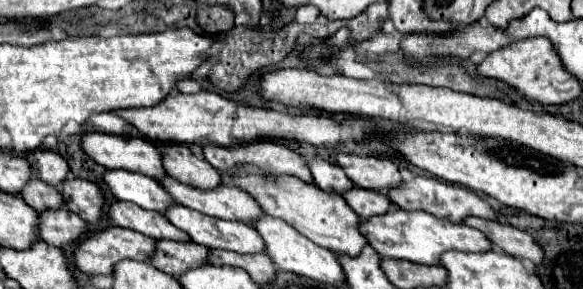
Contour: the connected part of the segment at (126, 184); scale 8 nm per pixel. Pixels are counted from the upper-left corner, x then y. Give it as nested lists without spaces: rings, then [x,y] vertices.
[[[105,171],[103,181],[109,187],[111,195],[119,201],[129,201],[143,209],[153,209],[159,213],[173,205],[171,195],[167,195],[161,185],[155,185],[155,179],[143,177],[141,173]]]

